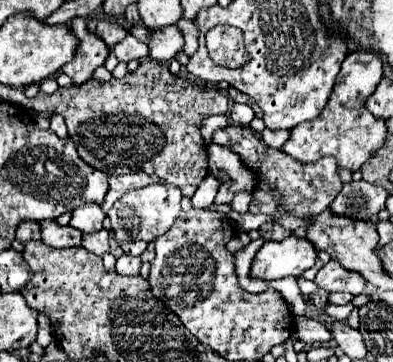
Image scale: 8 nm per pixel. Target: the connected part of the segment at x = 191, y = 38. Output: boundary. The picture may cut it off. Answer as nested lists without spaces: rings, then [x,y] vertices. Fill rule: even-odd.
[[[181,18],[176,25],[181,30],[184,37],[183,50],[188,56],[192,56],[198,47],[199,30],[196,24],[191,20]]]

